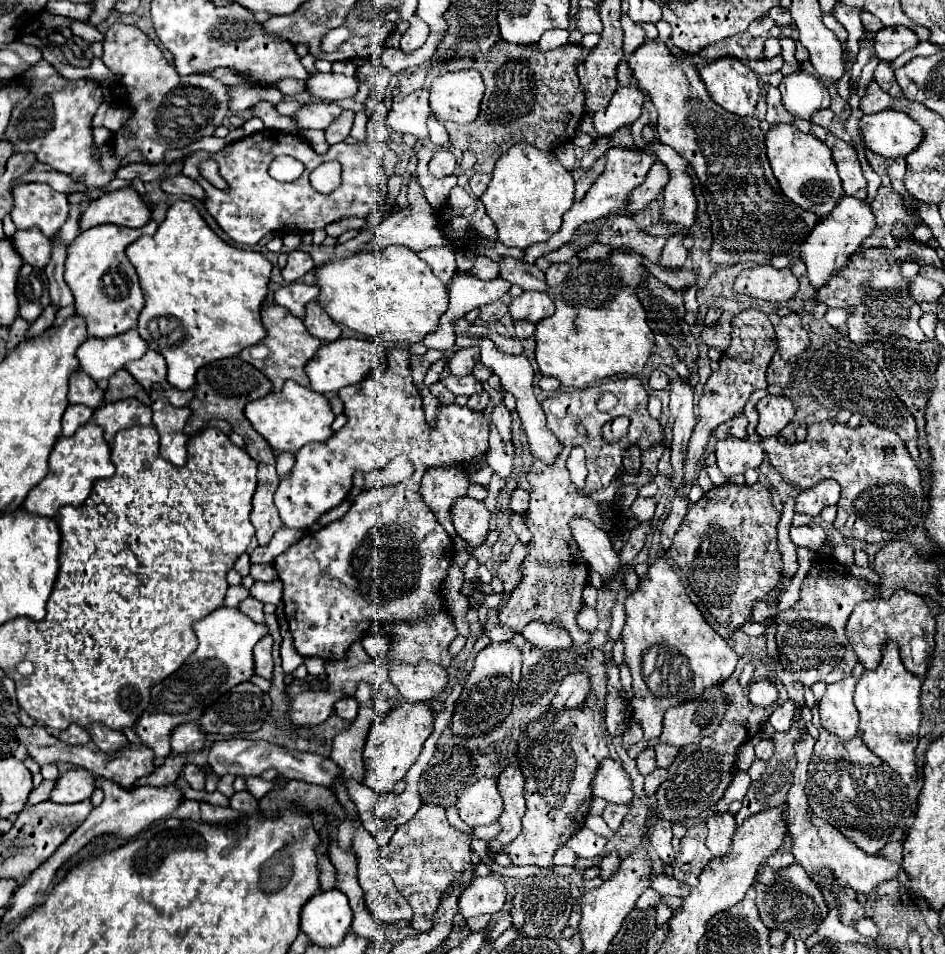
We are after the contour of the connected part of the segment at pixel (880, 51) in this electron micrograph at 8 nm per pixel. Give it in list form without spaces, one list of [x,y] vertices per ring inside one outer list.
[[[888,26],[876,34],[874,52],[880,60],[896,60],[902,52],[914,48],[918,44],[918,36],[914,30],[906,26]]]

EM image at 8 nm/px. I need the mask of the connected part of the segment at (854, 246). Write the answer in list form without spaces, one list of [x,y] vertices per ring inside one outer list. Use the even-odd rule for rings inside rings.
[[[842,196],[836,208],[814,226],[814,232],[810,232],[806,242],[800,246],[800,256],[806,262],[810,284],[820,288],[828,282],[832,274],[840,272],[846,266],[848,256],[860,248],[866,236],[870,236],[870,232],[874,230],[874,224],[876,224],[874,212],[870,212],[870,204],[866,200]]]

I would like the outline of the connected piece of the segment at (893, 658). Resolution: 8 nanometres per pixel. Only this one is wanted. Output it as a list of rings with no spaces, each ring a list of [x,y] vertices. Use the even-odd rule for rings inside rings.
[[[886,642],[880,666],[872,672],[864,672],[864,676],[856,684],[854,704],[860,712],[860,732],[864,744],[884,762],[896,770],[906,784],[918,780],[916,756],[914,750],[918,746],[918,728],[922,722],[922,680],[908,672],[902,666],[898,644]]]

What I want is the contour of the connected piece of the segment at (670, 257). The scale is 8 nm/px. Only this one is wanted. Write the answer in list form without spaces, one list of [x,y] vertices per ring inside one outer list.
[[[674,234],[674,236],[668,238],[668,242],[662,250],[660,262],[658,262],[660,268],[668,268],[668,270],[680,270],[682,268],[684,260],[688,256],[688,250],[682,244],[682,236],[684,234]]]

